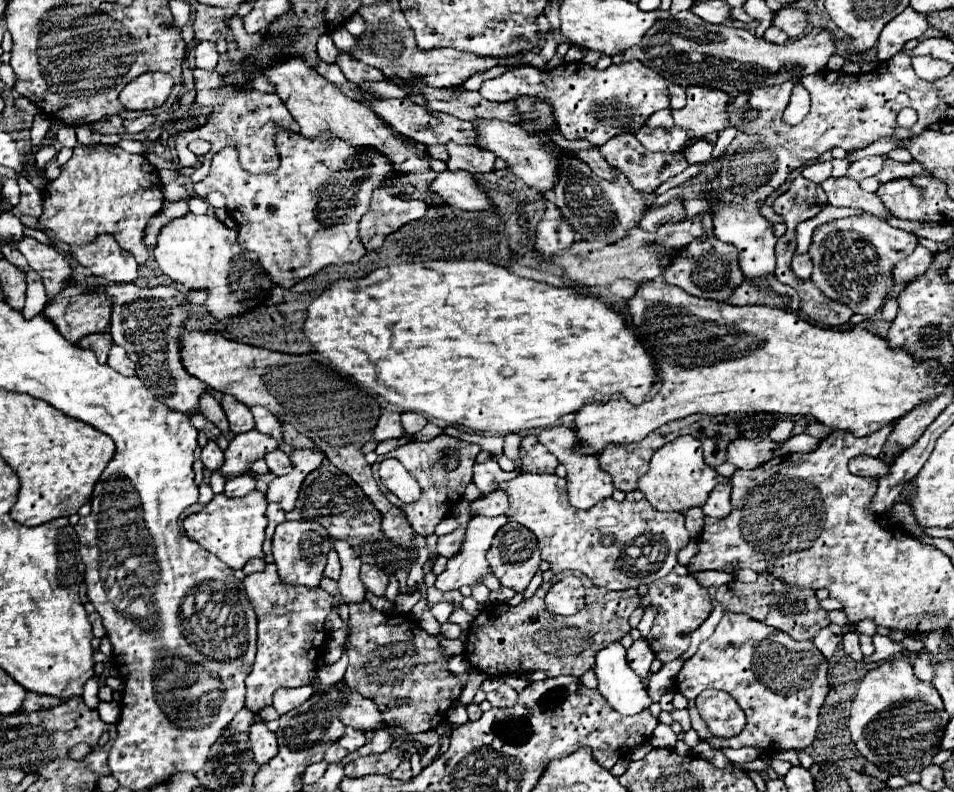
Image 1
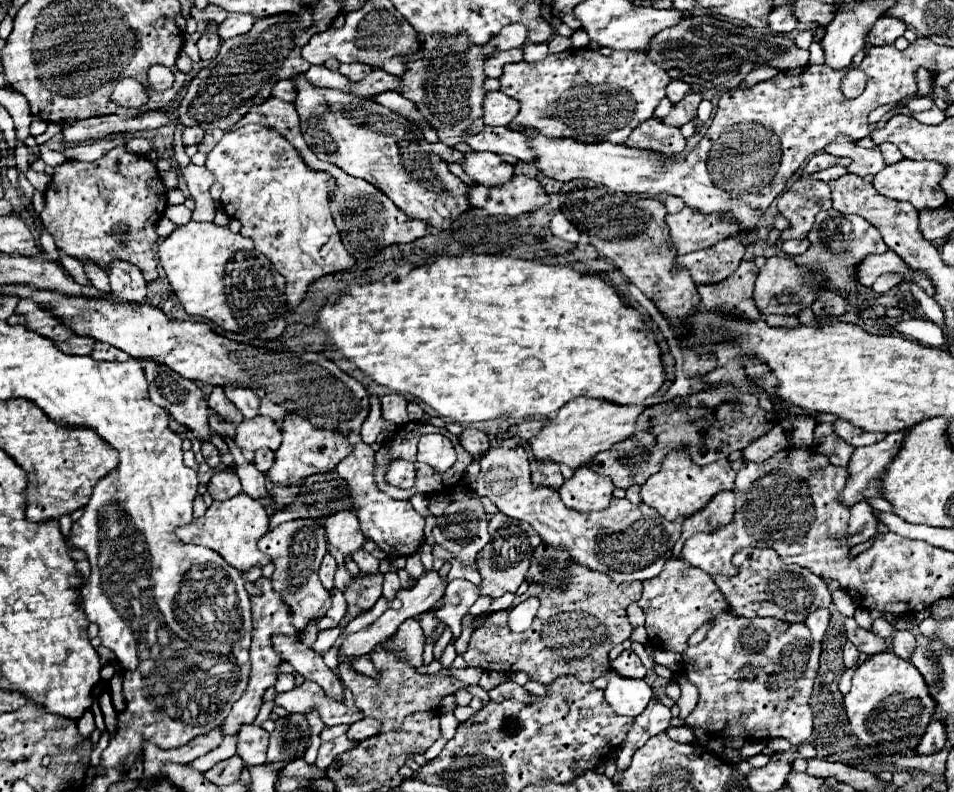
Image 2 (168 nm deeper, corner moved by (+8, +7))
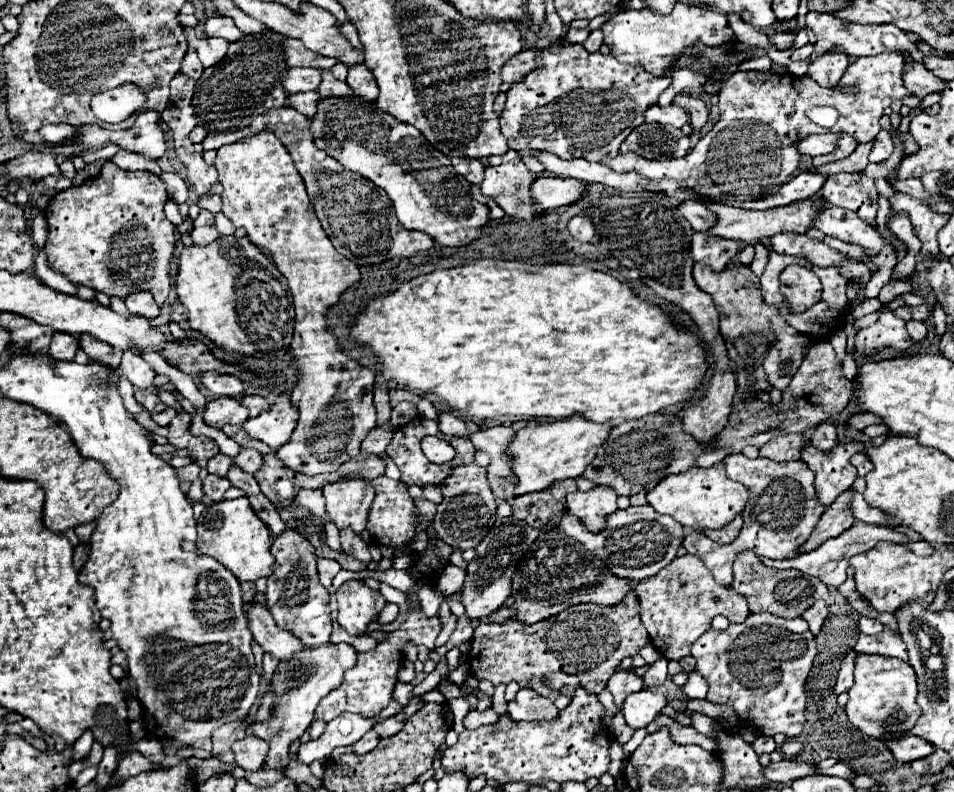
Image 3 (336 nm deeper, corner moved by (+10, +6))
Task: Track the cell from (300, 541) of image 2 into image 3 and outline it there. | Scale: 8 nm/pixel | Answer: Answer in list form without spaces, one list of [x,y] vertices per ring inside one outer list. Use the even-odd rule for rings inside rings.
[[[287,527],[281,535],[277,535],[273,539],[271,545],[271,555],[275,557],[275,563],[279,567],[275,567],[273,575],[267,579],[267,607],[275,619],[275,623],[293,633],[295,637],[299,637],[307,647],[319,647],[323,643],[329,643],[329,633],[331,633],[331,607],[329,607],[329,593],[327,589],[319,583],[317,577],[317,555],[313,551],[313,545],[309,543],[309,539],[305,539],[305,535],[301,535],[299,531]]]

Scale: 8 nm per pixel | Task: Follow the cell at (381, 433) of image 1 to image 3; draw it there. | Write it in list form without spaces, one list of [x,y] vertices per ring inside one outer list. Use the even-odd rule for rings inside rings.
[[[389,389],[389,403],[391,407],[397,407],[401,401],[409,401],[409,403],[419,403],[419,395],[411,393],[411,391],[401,391],[401,389]]]

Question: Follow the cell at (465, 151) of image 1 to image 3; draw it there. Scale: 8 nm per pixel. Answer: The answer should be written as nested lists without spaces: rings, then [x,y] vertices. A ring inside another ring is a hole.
[[[521,159],[503,163],[503,165],[487,165],[485,179],[479,185],[481,193],[495,199],[495,203],[511,217],[517,219],[533,219],[541,211],[533,209],[529,185],[533,183],[535,173],[531,173]]]

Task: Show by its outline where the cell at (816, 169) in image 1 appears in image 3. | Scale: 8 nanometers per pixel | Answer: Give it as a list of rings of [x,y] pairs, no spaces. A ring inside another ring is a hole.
[[[845,135],[845,137],[839,141],[839,145],[837,145],[837,149],[835,149],[833,153],[821,155],[821,157],[813,157],[813,167],[821,167],[821,165],[825,165],[825,163],[833,163],[833,161],[845,159],[847,155],[851,155],[851,151],[853,151],[855,147],[857,147],[857,141],[855,141],[851,135]]]

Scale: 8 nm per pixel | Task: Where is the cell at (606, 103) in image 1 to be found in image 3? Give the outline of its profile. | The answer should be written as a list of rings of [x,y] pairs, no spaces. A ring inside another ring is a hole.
[[[551,45],[539,57],[539,67],[525,79],[511,85],[507,91],[505,111],[501,113],[501,133],[511,149],[519,155],[531,155],[531,151],[549,151],[561,159],[585,157],[595,161],[603,155],[617,155],[625,137],[645,121],[645,111],[657,103],[657,97],[669,87],[673,71],[657,77],[643,67],[631,67],[619,63],[613,55],[589,53],[583,45]]]

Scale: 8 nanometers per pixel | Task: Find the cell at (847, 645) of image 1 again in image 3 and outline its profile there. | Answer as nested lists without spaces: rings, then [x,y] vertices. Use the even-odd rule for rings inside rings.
[[[849,651],[849,655],[845,655],[845,659],[841,661],[841,669],[839,669],[839,675],[837,675],[837,685],[835,685],[835,693],[843,693],[843,691],[849,691],[851,685],[853,685],[853,665],[855,665],[855,657],[857,653],[855,651]]]

